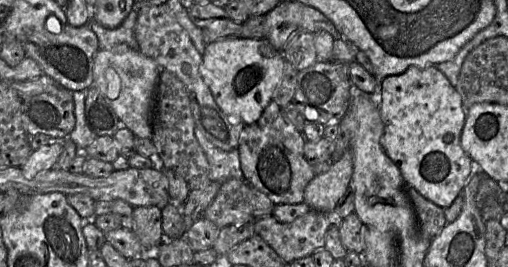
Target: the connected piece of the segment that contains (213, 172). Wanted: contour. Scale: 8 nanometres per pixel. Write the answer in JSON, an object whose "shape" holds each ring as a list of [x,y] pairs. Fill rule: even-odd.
{"shape":[[[197,127],[194,134],[207,158],[210,181],[223,182],[228,178],[244,179],[237,149],[225,151],[213,146]]]}

